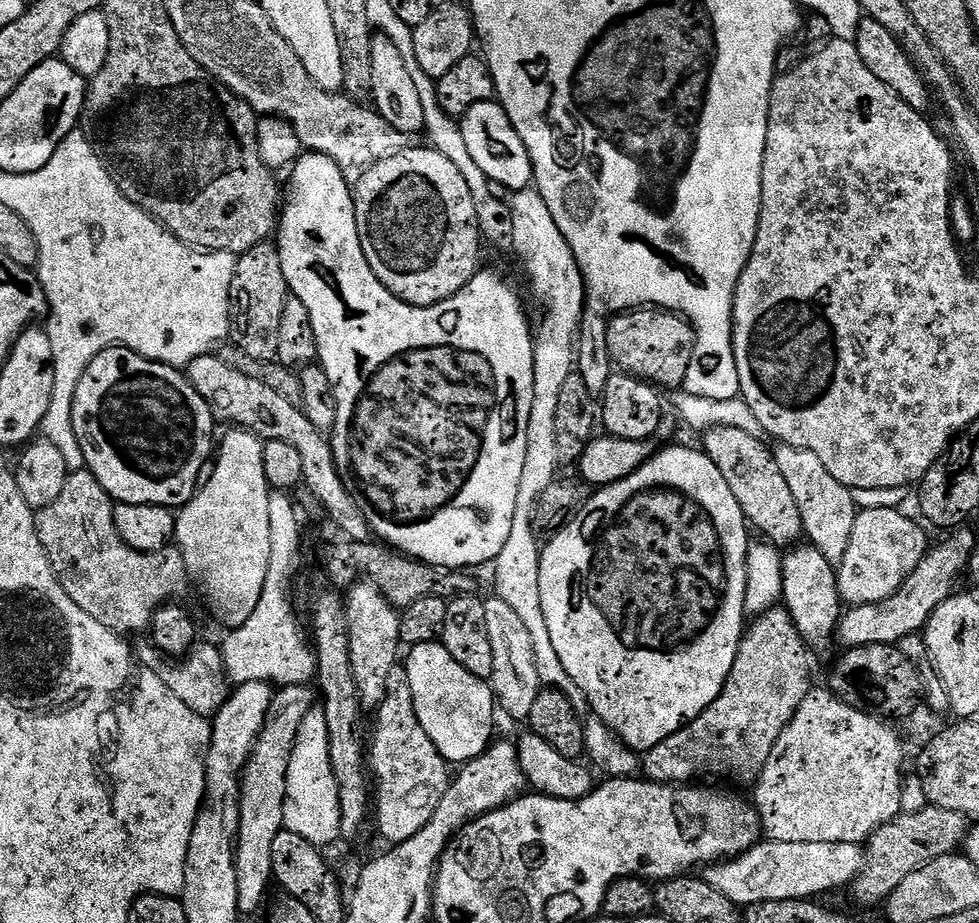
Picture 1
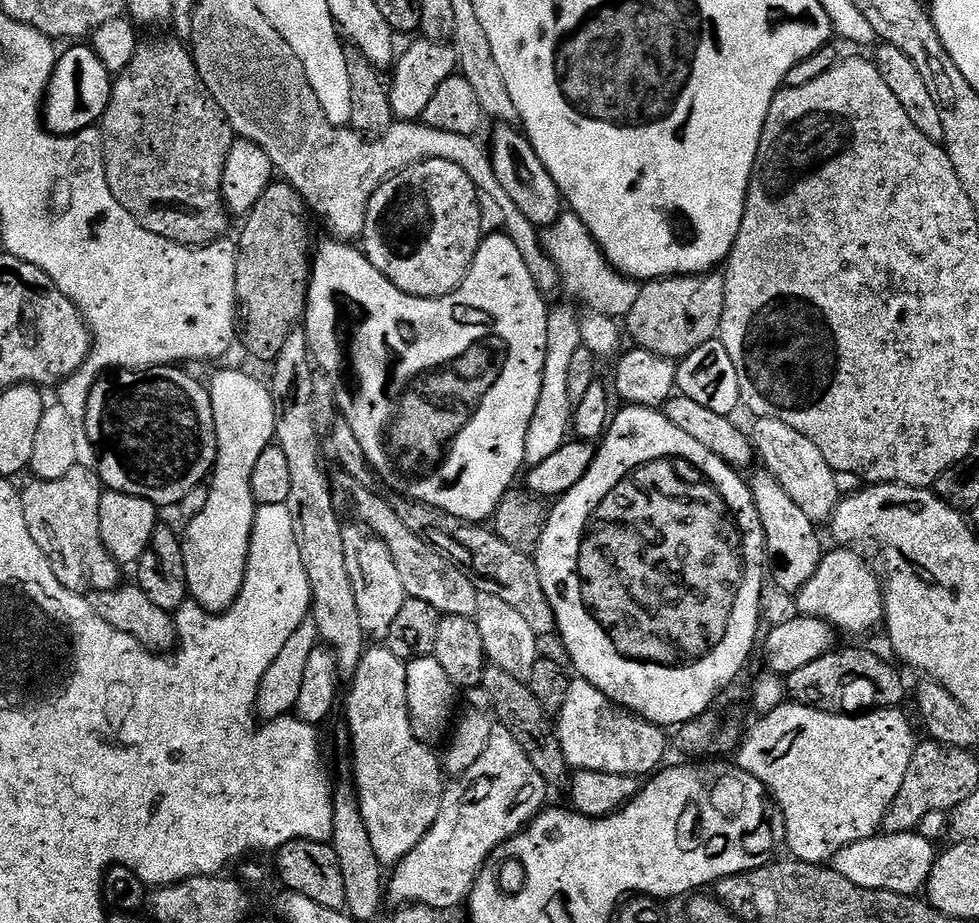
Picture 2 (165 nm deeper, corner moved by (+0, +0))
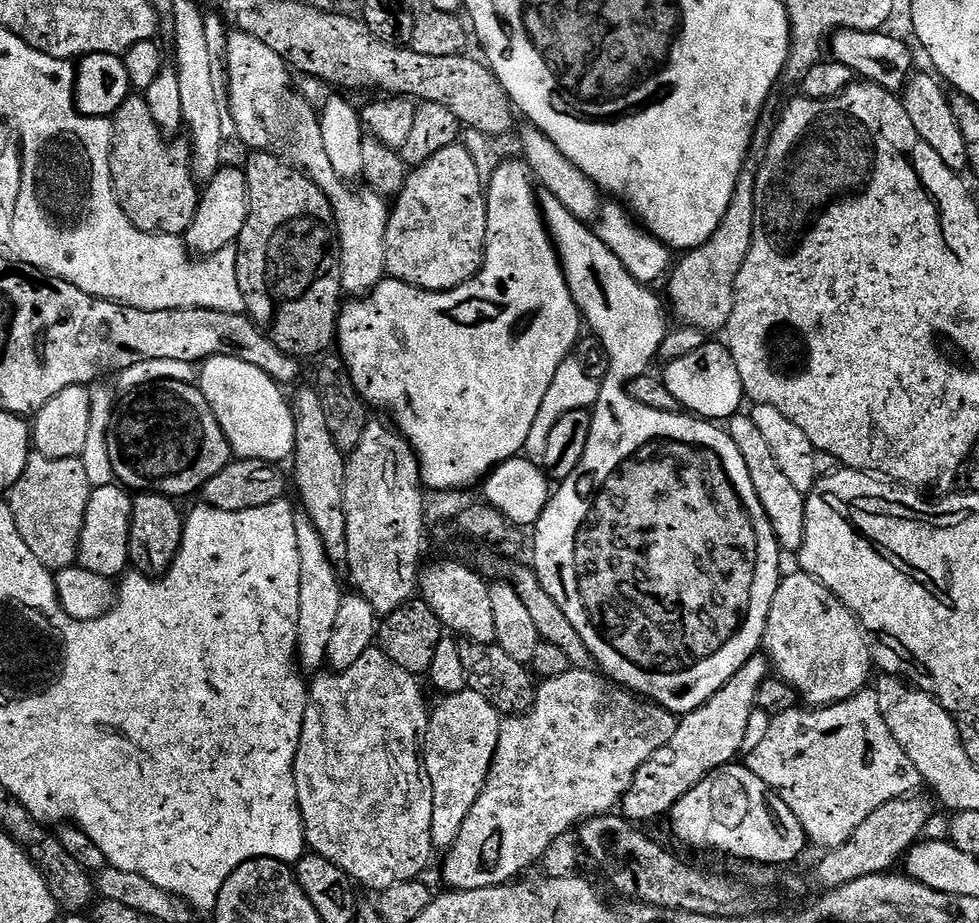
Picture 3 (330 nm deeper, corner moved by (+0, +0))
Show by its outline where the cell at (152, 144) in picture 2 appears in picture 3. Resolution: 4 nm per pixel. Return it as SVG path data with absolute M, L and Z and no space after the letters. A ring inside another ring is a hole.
M132 94L126 102L122 102L112 120L112 185L116 191L116 200L122 206L126 218L130 218L138 230L155 232L161 236L183 237L190 224L196 220L202 188L192 175L191 147L187 143L172 143L176 142L169 142L160 131L143 95Z

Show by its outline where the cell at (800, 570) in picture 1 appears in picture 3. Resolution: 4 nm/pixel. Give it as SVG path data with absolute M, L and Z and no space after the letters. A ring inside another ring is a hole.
M737 414L729 416L726 421L726 431L738 446L742 459L746 462L746 470L750 470L750 482L754 482L754 490L758 494L758 502L762 502L762 510L766 510L766 518L770 518L770 526L785 553L799 553L802 538L806 534L806 499L805 493L798 491L782 474L782 466L778 466L778 458L774 458L774 450L766 443L766 438L758 426L754 426L751 415Z

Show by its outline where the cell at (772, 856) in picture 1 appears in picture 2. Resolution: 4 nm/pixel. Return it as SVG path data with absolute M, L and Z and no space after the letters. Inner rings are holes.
M917 831L877 834L842 849L834 857L834 867L838 874L842 874L842 878L850 878L850 882L854 882L854 886L862 886L870 890L886 890L903 896L916 896L925 891L930 878L930 870L936 861L938 852L937 849L932 848L935 848L933 841L920 836Z

